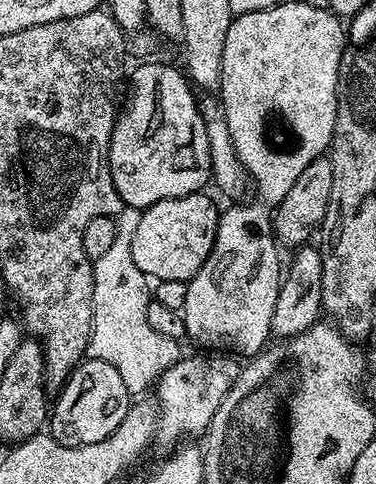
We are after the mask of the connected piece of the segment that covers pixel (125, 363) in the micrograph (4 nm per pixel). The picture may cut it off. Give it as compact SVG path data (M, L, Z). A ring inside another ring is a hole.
M124 206L118 211L115 218L117 228L117 240L113 240L112 246L107 249L105 256L94 259L93 265L93 312L95 313L95 325L91 331L90 353L94 357L105 360L121 372L121 380L125 380L125 388L132 396L143 396L147 389L154 387L159 381L159 375L167 370L173 363L179 361L181 351L180 343L169 336L161 336L161 332L153 332L149 325L149 304L153 300L153 290L149 285L147 275L133 264L133 232L137 232L137 224L141 224L141 210L138 206Z

